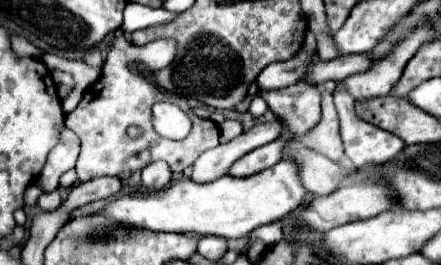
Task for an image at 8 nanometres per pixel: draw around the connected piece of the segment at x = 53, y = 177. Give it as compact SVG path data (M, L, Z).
M67 127L61 129L59 135L59 143L51 149L47 165L43 167L39 179L35 183L39 183L41 189L45 191L53 191L59 187L59 177L69 171L71 167L75 167L79 155L79 139L73 131L69 131Z

